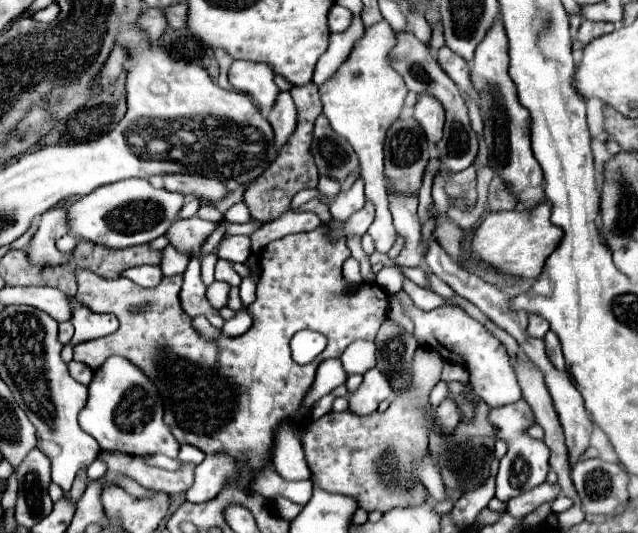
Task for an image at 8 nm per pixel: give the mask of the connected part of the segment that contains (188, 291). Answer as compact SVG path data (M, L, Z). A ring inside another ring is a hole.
M192 256L188 262L188 268L184 272L184 286L180 292L180 300L182 300L184 312L190 318L204 314L212 326L220 328L224 324L224 318L206 300L206 286L200 280L200 258L198 256Z

